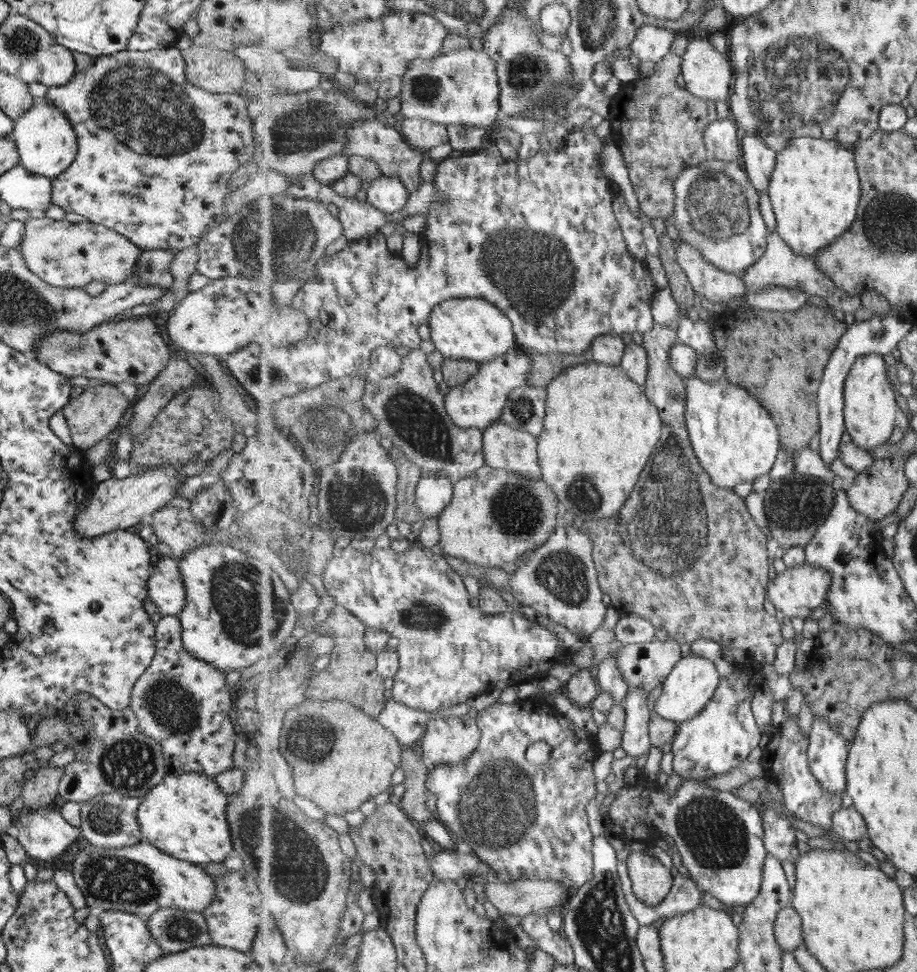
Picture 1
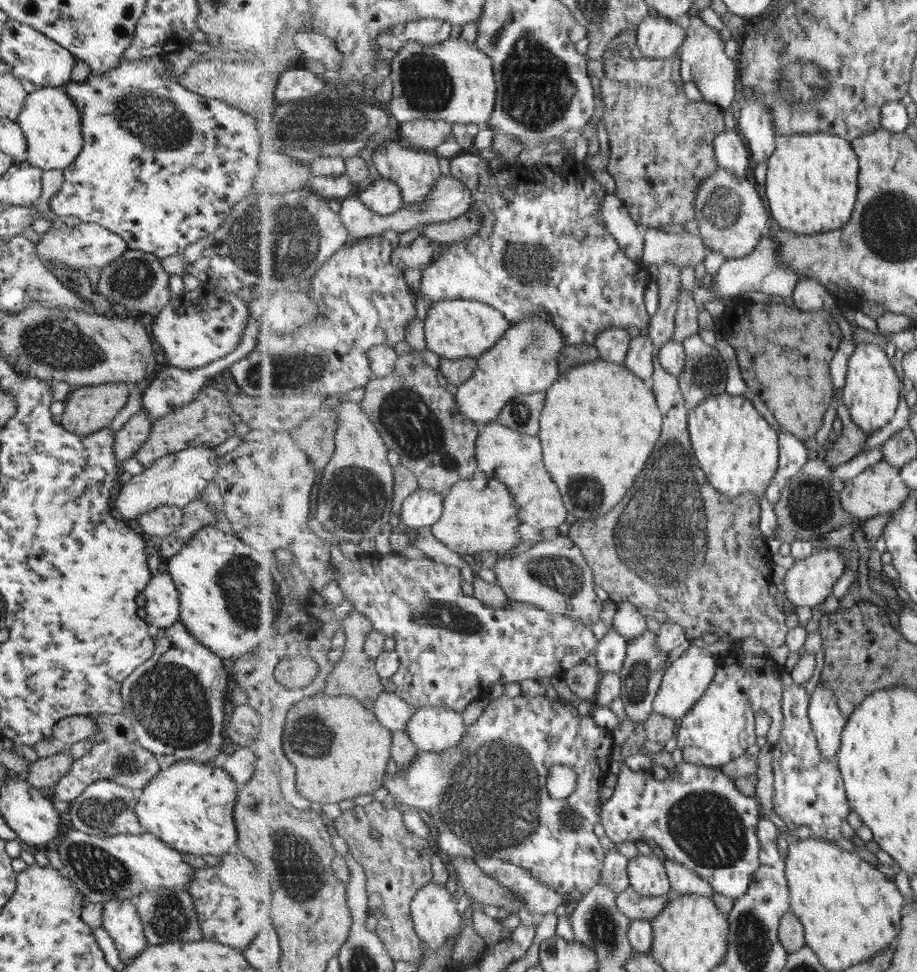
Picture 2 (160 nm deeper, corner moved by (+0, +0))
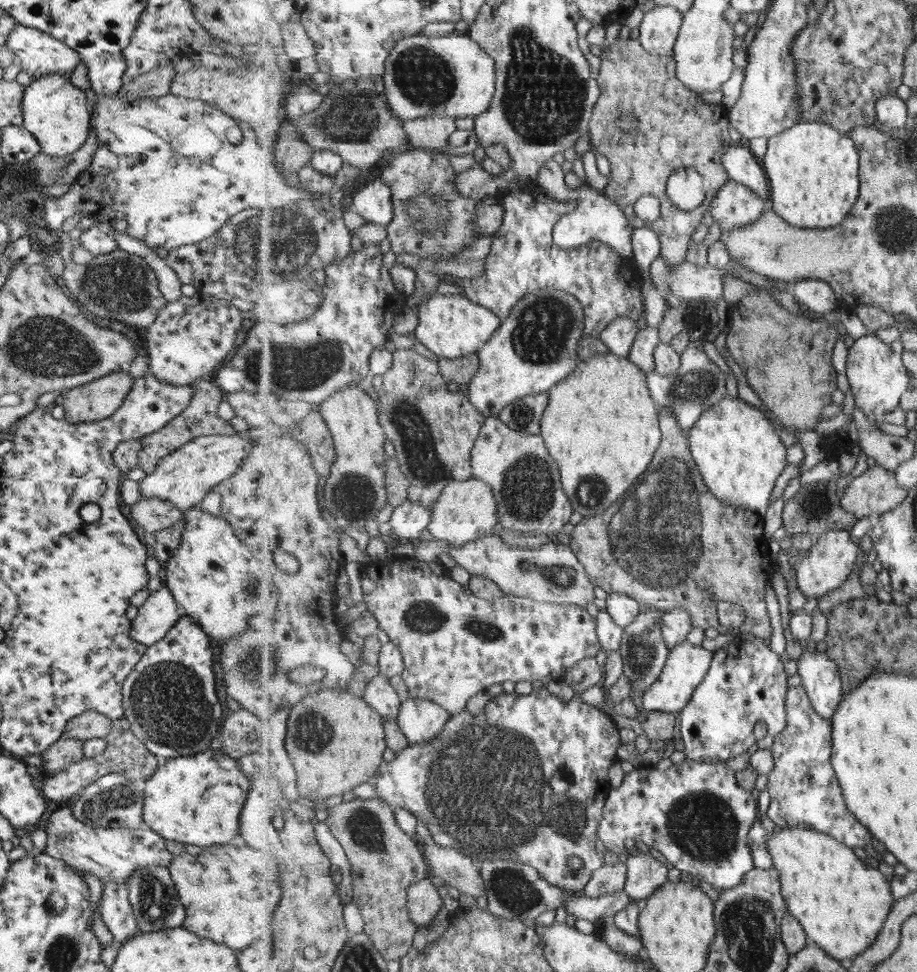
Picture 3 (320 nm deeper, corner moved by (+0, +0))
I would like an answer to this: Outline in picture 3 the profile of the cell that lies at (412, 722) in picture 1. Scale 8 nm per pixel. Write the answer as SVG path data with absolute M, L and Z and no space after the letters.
M381 672L369 680L363 697L384 719L398 719L401 714L401 696Z

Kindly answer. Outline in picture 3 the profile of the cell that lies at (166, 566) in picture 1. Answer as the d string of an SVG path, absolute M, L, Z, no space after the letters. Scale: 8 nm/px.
M165 584L149 596L139 606L137 615L130 621L129 637L145 647L164 639L173 623L181 616L179 607L173 601Z

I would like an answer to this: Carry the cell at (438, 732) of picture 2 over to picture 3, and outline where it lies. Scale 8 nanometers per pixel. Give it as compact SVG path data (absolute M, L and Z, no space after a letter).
M409 696L403 701L398 724L410 744L434 740L453 714L436 702Z

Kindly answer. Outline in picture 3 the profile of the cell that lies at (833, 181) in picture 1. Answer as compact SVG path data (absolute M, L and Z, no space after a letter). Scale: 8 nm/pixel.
M800 122L767 141L763 168L770 180L770 207L788 224L801 229L831 229L848 217L860 195L860 152L856 142L833 126L821 122Z

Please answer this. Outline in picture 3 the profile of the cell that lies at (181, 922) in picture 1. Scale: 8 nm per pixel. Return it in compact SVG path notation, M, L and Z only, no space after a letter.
M162 866L134 870L126 880L127 898L135 917L137 928L141 932L153 932L168 928L181 927L185 918L184 906L179 904L176 897L174 882L170 872Z

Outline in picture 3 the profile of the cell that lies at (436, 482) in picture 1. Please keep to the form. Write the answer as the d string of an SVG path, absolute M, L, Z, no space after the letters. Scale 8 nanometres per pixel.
M407 500L401 506L394 509L388 524L391 530L397 537L407 538L415 542L418 541L419 536L423 536L423 530L427 529L429 523L432 521L432 509L426 506L421 506L412 500Z

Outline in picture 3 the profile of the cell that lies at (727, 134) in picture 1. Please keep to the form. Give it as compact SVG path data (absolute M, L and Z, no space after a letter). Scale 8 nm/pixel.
M734 143L729 151L723 155L723 166L731 179L750 187L767 204L771 205L770 180L766 171L761 169L761 164L753 156L753 152L745 143Z

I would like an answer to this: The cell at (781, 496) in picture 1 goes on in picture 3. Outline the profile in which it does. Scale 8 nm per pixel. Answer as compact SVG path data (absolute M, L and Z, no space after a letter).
M819 481L807 485L801 485L798 493L791 497L783 507L783 526L791 535L809 533L815 538L820 534L831 531L850 531L858 517L845 510L841 502L841 494L833 484L827 481Z

